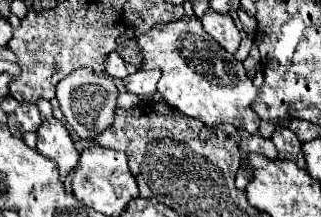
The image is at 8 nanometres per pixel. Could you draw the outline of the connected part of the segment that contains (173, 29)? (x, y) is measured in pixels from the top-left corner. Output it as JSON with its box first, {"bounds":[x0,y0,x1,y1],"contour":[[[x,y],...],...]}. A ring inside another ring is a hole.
{"bounds":[138,17,260,135],"contour":[[[182,17],[174,23],[154,25],[138,39],[138,45],[142,47],[144,55],[142,69],[162,71],[158,93],[168,105],[176,107],[188,117],[200,119],[208,127],[230,123],[250,135],[258,131],[260,117],[256,117],[256,113],[252,111],[258,89],[246,75],[242,61],[236,61],[232,53],[216,45],[216,41],[212,41],[212,37],[204,33],[196,17]]]}

